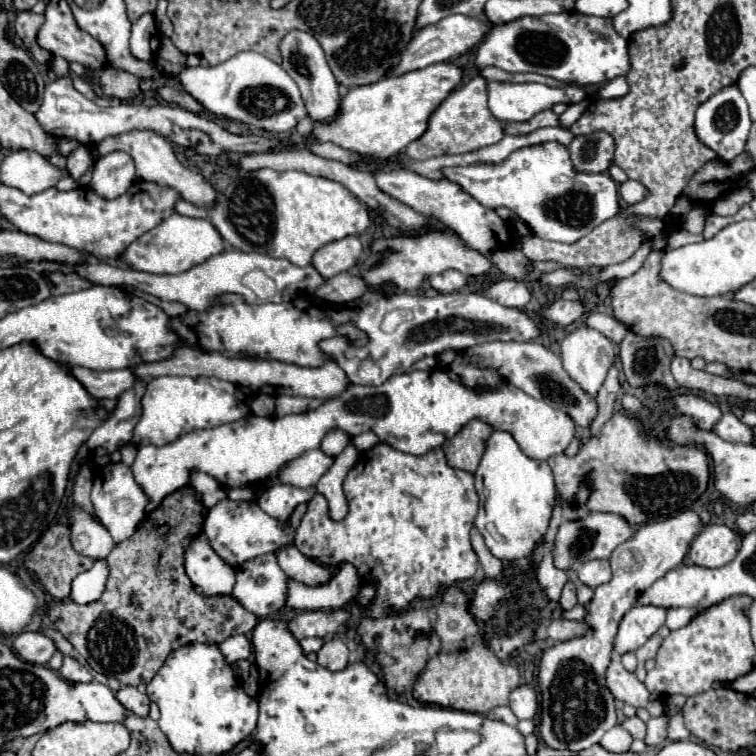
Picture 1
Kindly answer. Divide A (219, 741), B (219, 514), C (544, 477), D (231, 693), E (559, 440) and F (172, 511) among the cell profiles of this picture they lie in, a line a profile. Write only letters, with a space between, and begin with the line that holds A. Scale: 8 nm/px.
A D
B
C
E
F

